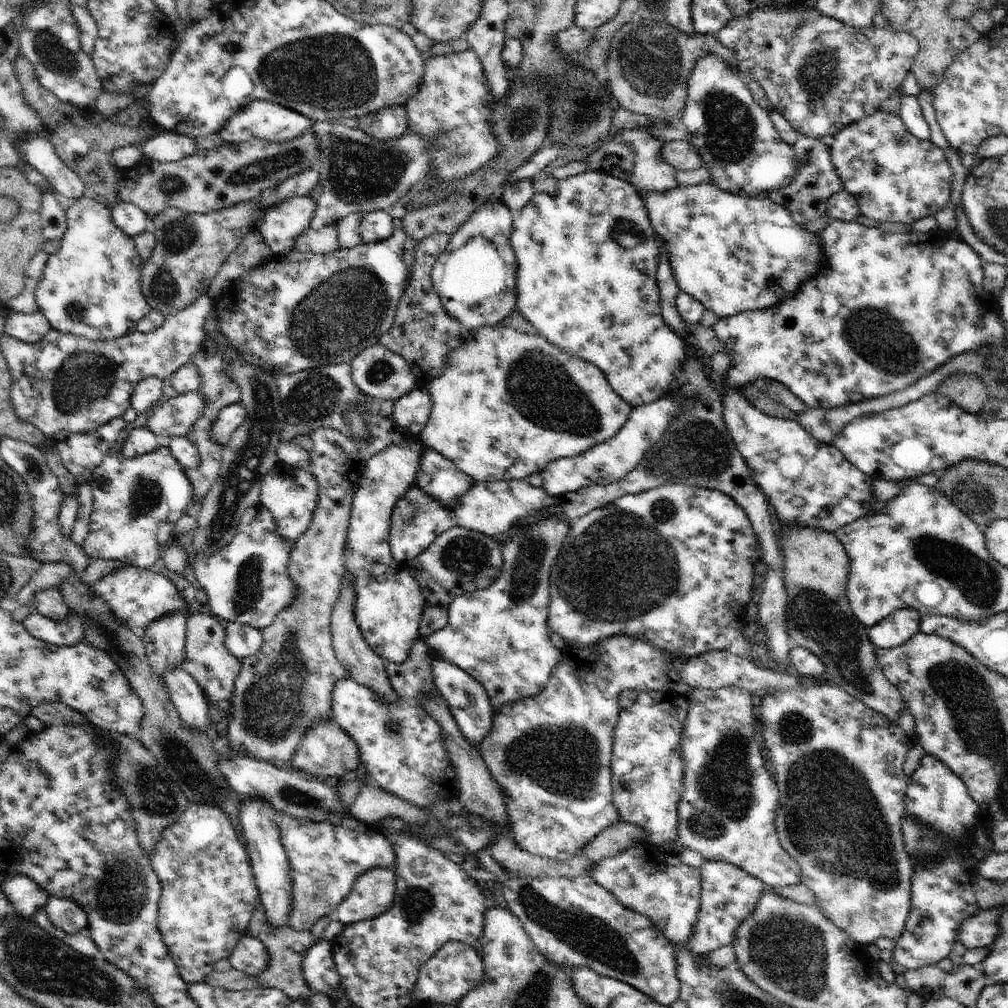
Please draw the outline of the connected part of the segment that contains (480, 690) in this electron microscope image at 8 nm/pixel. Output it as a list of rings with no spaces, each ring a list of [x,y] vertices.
[[[434,659],[431,664],[432,678],[435,688],[448,705],[458,730],[466,737],[466,740],[475,746],[492,730],[493,714],[495,708],[487,695],[486,689],[476,679],[473,679],[457,664],[444,659]]]

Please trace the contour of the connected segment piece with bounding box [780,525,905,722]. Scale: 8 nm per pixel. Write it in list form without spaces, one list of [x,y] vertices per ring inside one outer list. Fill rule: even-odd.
[[[791,525],[780,532],[784,544],[783,581],[787,590],[785,625],[798,647],[812,651],[824,663],[828,678],[842,690],[882,713],[890,722],[899,721],[905,706],[898,689],[886,678],[875,655],[866,627],[851,611],[846,589],[850,559],[844,545],[820,529]]]

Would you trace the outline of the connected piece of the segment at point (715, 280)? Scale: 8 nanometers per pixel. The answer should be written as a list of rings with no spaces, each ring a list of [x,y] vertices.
[[[710,181],[687,187],[678,184],[665,191],[646,191],[642,198],[652,228],[665,243],[679,290],[692,295],[720,319],[773,307],[781,302],[781,298],[772,291],[772,282],[785,289],[787,295],[793,295],[802,281],[817,275],[824,265],[819,235],[813,235],[804,226],[795,223],[786,208],[762,196],[735,195]]]

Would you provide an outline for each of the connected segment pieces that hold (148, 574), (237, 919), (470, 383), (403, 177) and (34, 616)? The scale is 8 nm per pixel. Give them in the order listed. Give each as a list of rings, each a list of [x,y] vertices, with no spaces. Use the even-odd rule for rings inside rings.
[[[128,565],[123,569],[102,577],[94,584],[95,594],[104,599],[111,606],[111,611],[127,627],[144,626],[148,628],[155,620],[161,619],[162,615],[169,615],[174,611],[190,612],[182,595],[176,590],[176,586],[164,575],[154,573],[148,569],[140,569]]]
[[[191,803],[183,815],[164,830],[150,855],[153,871],[163,886],[157,925],[178,974],[188,986],[192,986],[204,981],[218,960],[228,958],[234,952],[240,938],[247,934],[248,923],[256,908],[254,900],[261,897],[245,841],[238,836],[228,813],[220,805]]]
[[[496,325],[482,327],[462,341],[459,347],[447,352],[447,361],[444,370],[439,377],[434,377],[428,384],[427,389],[432,399],[431,415],[426,426],[418,435],[424,447],[437,450],[449,458],[464,474],[475,481],[494,482],[503,480],[524,480],[532,474],[538,474],[552,461],[562,457],[575,457],[595,447],[601,442],[610,440],[627,423],[632,412],[631,404],[618,396],[610,386],[606,375],[593,363],[580,357],[570,356],[556,344],[551,343],[542,335],[521,333],[510,326]]]
[[[328,121],[313,123],[310,132],[318,141],[319,161],[321,162],[318,170],[320,173],[319,185],[323,188],[309,224],[309,228],[312,230],[320,230],[330,224],[337,226],[349,214],[391,209],[407,191],[426,182],[426,176],[431,170],[429,162],[431,140],[427,139],[426,135],[419,135],[407,130],[402,136],[383,141],[358,127],[351,128],[346,124]]]
[[[36,610],[28,615],[22,624],[32,636],[61,647],[75,645],[82,641],[85,635],[81,617],[72,612],[66,621],[56,622]]]

